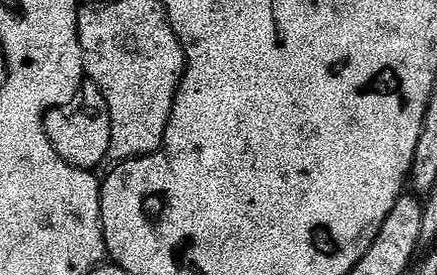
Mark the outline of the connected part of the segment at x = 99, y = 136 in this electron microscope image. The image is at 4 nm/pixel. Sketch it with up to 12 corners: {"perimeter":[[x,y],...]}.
{"perimeter":[[82,83],[76,105],[51,110],[45,136],[60,159],[93,171],[108,160],[111,113]]}

